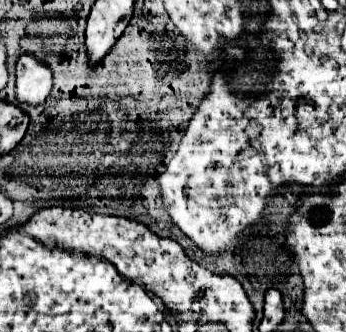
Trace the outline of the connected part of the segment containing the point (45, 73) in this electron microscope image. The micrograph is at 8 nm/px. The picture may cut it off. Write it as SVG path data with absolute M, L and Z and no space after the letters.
M21 56L17 62L17 102L39 106L51 92L51 70L33 56Z

